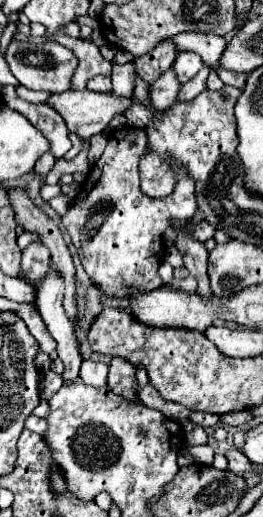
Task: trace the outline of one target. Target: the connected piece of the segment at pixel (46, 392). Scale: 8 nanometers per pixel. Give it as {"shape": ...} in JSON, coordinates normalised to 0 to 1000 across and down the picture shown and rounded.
{"shape":[[[171,718],[156,721],[156,737],[148,737],[148,760],[163,776],[186,776],[186,768],[202,768],[202,760],[217,760],[240,745],[232,725],[202,721],[202,718]]]}

